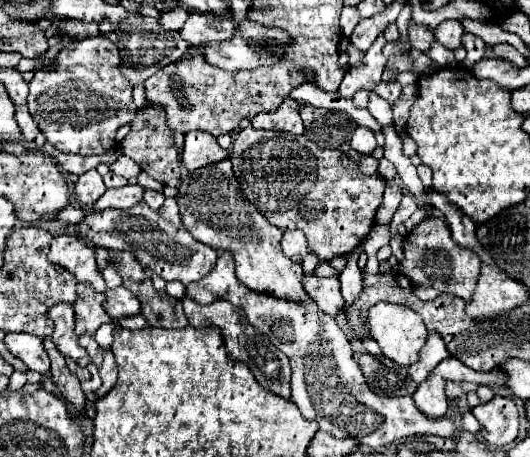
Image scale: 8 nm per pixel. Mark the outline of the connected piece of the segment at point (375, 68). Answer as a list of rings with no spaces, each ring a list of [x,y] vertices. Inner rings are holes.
[[[379,36],[373,46],[367,50],[365,58],[359,64],[351,64],[345,72],[345,78],[339,86],[339,94],[343,98],[353,98],[353,94],[361,88],[373,90],[381,82],[381,74],[385,70],[385,56],[381,54],[381,48],[385,46],[385,38]]]

